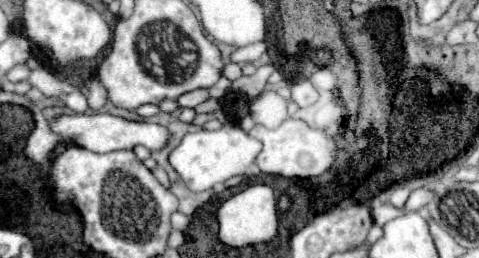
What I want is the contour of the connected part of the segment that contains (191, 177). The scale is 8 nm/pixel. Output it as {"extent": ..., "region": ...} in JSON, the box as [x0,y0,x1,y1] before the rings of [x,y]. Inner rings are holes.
{"extent":[170,123,260,191],"region":[[[226,123],[218,131],[196,131],[188,133],[182,143],[170,153],[170,165],[178,171],[182,181],[192,191],[208,191],[220,187],[234,175],[246,177],[252,167],[256,167],[256,157],[260,153],[260,141],[250,137],[240,125]]]}

